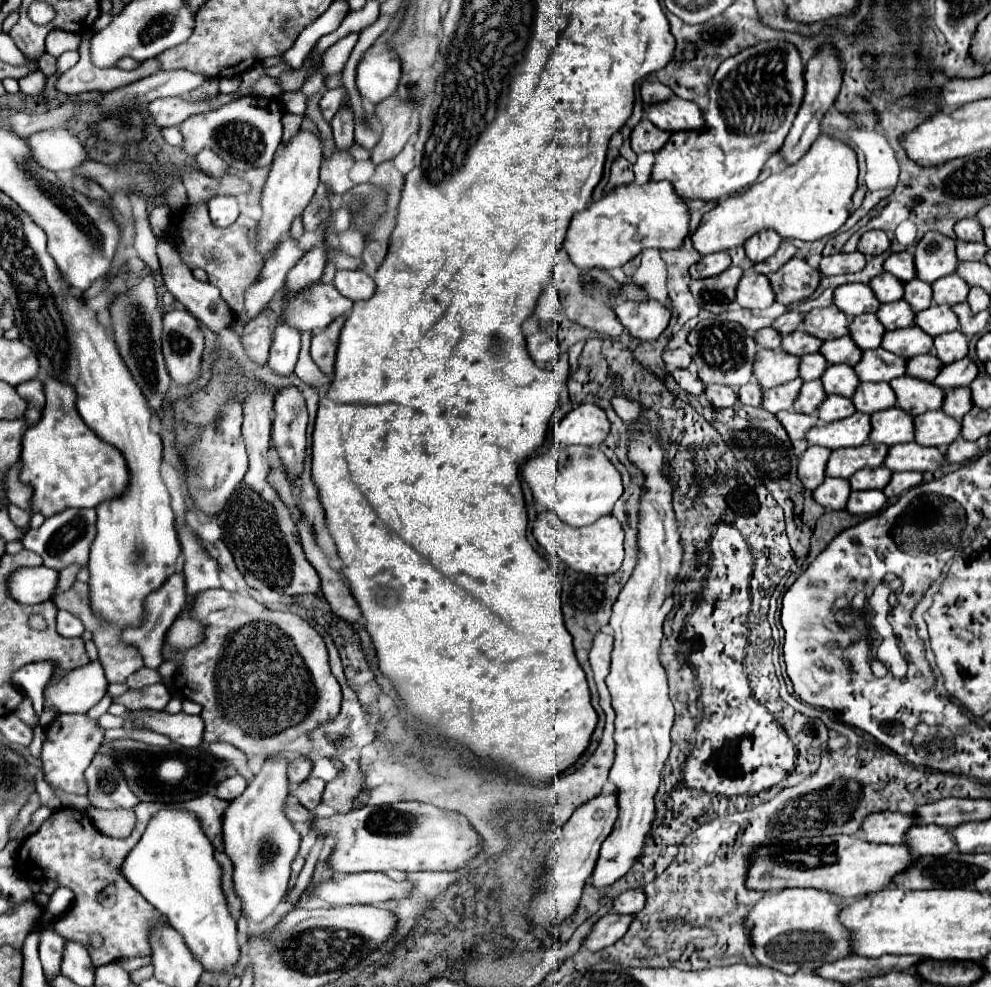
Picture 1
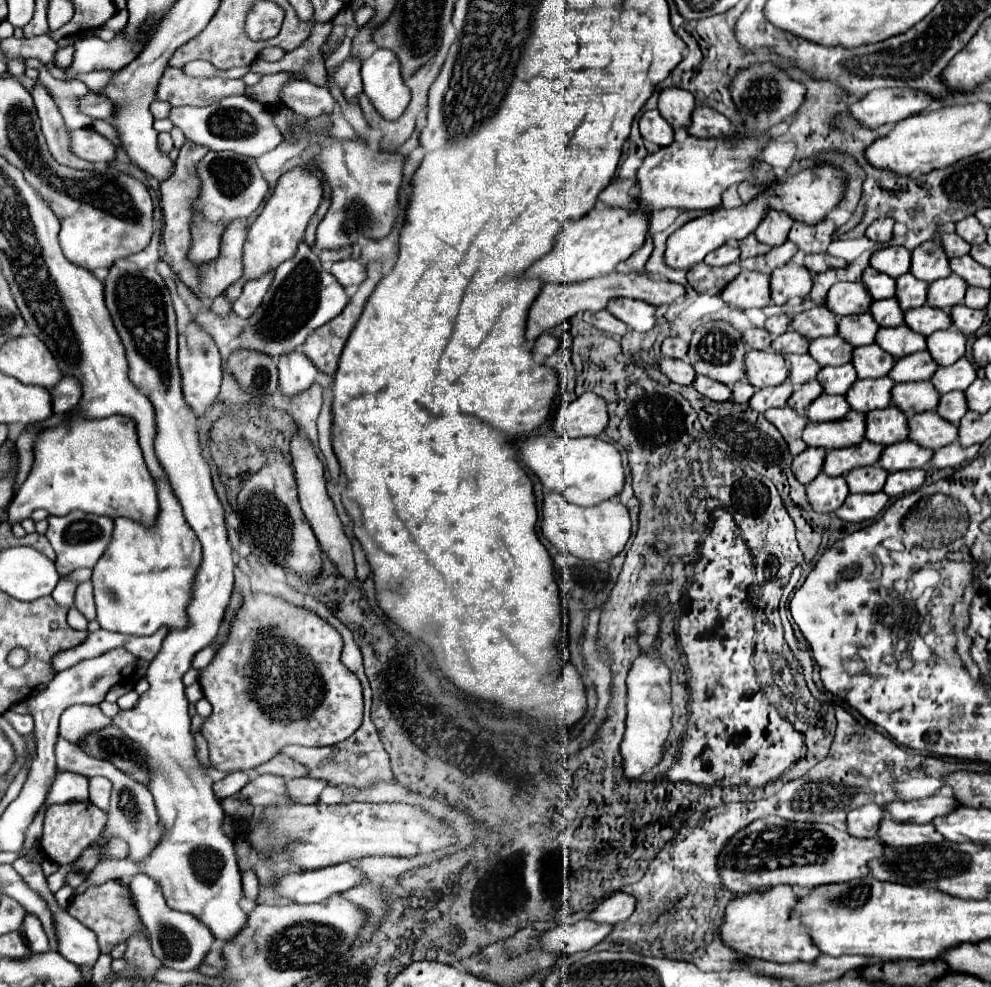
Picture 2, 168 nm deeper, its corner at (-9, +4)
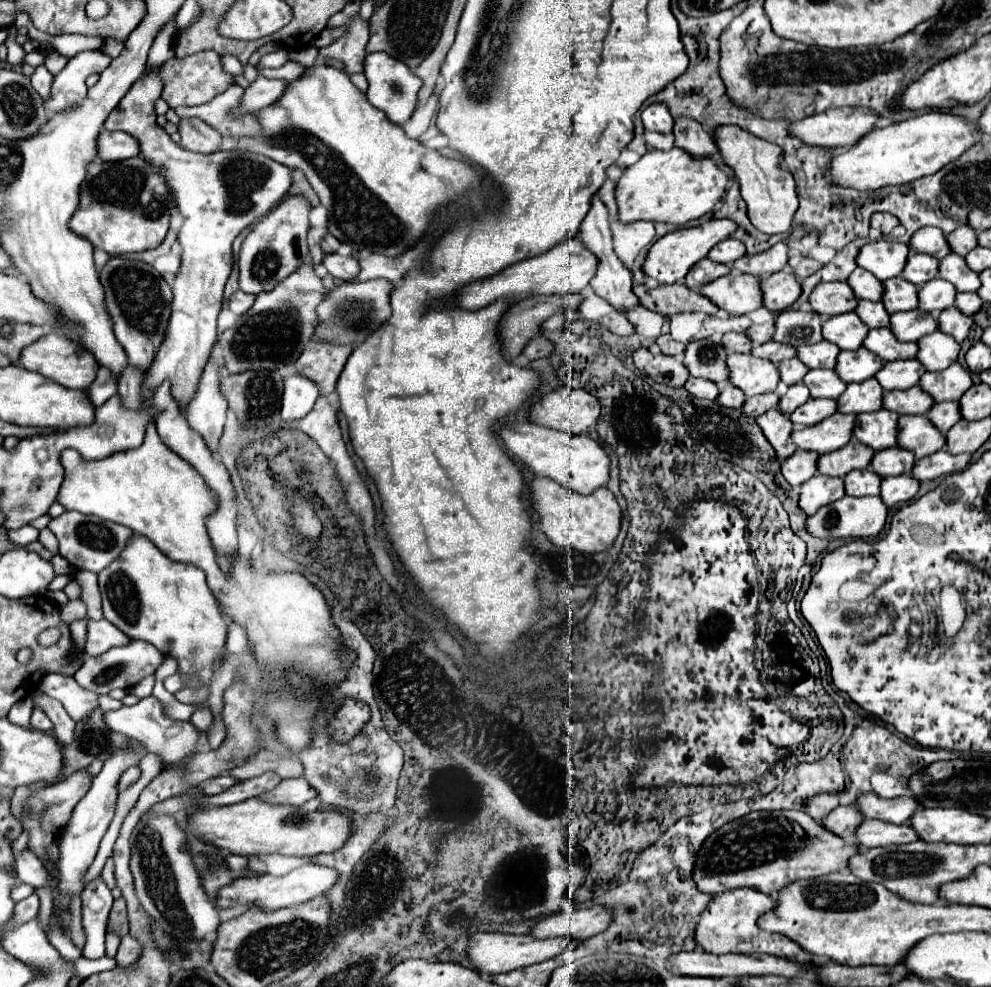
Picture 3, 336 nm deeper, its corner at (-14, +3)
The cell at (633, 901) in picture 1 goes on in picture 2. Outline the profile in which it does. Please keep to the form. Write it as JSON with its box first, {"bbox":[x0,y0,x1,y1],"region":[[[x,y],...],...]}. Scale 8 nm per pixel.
{"bbox":[586,892,636,924],"region":[[[616,892],[602,900],[586,918],[598,924],[618,924],[624,922],[634,912],[636,900],[626,892]]]}

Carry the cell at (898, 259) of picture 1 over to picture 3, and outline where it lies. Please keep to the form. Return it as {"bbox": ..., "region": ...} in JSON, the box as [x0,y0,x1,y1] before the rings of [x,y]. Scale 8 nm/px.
{"bbox":[857,241,909,281],"region":[[[875,241],[861,249],[857,257],[857,265],[871,271],[879,281],[901,275],[909,257],[909,247],[905,243],[895,241]]]}

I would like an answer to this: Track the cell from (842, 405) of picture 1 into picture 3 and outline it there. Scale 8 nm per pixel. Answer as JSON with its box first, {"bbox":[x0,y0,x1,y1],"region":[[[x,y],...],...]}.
{"bbox":[791,399,837,427],"region":[[[811,399],[805,405],[801,405],[799,409],[795,409],[795,413],[791,413],[791,421],[797,427],[811,427],[811,425],[815,425],[835,413],[837,413],[837,401]]]}

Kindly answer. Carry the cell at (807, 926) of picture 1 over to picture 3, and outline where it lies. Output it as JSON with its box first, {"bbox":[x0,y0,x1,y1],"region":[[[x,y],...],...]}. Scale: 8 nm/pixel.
{"bbox":[697,889,813,961],"region":[[[735,889],[727,891],[721,895],[715,895],[711,899],[711,905],[701,915],[701,921],[697,925],[697,943],[711,953],[773,953],[785,959],[795,959],[795,961],[811,961],[813,955],[795,945],[793,941],[787,941],[787,937],[781,935],[767,935],[765,931],[759,929],[759,917],[771,913],[775,909],[777,899],[759,893],[755,889]]]}

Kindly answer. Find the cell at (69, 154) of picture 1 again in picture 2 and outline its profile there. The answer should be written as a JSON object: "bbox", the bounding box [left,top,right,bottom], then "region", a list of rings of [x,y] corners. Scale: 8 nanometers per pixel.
{"bbox":[72,128,116,162],"region":[[[80,128],[80,130],[72,130],[72,152],[88,162],[112,162],[116,158],[116,146],[104,138],[102,134],[98,134],[92,128]]]}

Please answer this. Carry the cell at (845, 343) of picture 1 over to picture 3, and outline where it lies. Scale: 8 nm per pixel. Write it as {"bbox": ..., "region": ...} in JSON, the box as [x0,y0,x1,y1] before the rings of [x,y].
{"bbox":[797,341,839,369],"region":[[[829,341],[813,343],[813,345],[801,345],[797,349],[797,357],[809,365],[811,369],[835,369],[839,347]]]}

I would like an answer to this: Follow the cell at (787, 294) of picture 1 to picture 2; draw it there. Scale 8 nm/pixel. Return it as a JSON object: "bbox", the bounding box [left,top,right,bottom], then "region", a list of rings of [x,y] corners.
{"bbox":[770,262,812,304],"region":[[[788,262],[770,274],[770,298],[774,304],[786,304],[792,298],[804,298],[812,288],[810,272],[796,262]]]}

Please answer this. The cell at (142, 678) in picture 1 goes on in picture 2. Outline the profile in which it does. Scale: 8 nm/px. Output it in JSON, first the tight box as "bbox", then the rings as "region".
{"bbox":[88,264,246,942],"region":[[[116,264],[110,266],[108,278],[104,282],[104,294],[106,294],[106,306],[110,310],[110,316],[114,320],[114,326],[122,338],[122,344],[126,348],[126,358],[128,358],[128,378],[130,382],[142,392],[154,406],[156,414],[156,438],[154,438],[154,452],[158,462],[162,464],[166,478],[174,490],[174,496],[182,504],[184,518],[190,524],[190,528],[196,532],[198,540],[202,542],[202,566],[196,576],[194,584],[194,598],[188,604],[188,616],[190,616],[190,626],[184,630],[172,630],[160,654],[150,662],[150,668],[146,672],[146,678],[150,680],[150,690],[144,692],[136,706],[130,710],[120,710],[113,718],[116,725],[130,740],[138,742],[142,752],[146,752],[146,762],[150,768],[150,780],[148,780],[148,790],[154,796],[156,810],[160,816],[160,822],[166,826],[162,840],[158,846],[152,850],[152,854],[144,862],[134,862],[134,860],[102,860],[98,866],[90,872],[88,884],[104,884],[108,880],[122,880],[130,878],[136,872],[146,872],[150,878],[154,878],[166,896],[166,902],[174,910],[182,912],[192,912],[196,918],[200,918],[218,940],[226,942],[232,936],[238,934],[238,930],[246,924],[246,914],[240,908],[240,898],[242,898],[242,882],[240,882],[240,870],[236,864],[234,856],[234,844],[232,840],[222,832],[222,820],[224,812],[214,796],[212,788],[212,778],[196,758],[196,742],[194,734],[190,728],[190,714],[188,714],[188,700],[184,694],[184,684],[182,676],[190,670],[192,658],[196,652],[202,648],[210,646],[218,634],[220,622],[224,618],[226,606],[230,602],[232,586],[234,586],[234,560],[232,560],[232,548],[228,542],[226,534],[226,524],[224,524],[224,506],[216,496],[214,484],[212,484],[212,474],[206,458],[202,456],[200,440],[198,440],[198,426],[196,426],[196,416],[186,404],[182,396],[182,384],[180,384],[180,370],[178,370],[178,342],[176,342],[176,314],[172,308],[170,292],[162,280],[162,276],[154,270],[134,270],[126,272],[120,270]]]}

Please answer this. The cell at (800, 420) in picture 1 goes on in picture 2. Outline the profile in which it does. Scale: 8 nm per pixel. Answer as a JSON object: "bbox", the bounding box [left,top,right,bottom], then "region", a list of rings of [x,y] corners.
{"bbox":[764,406,808,456],"region":[[[784,406],[784,408],[770,408],[764,412],[764,416],[778,428],[778,432],[782,432],[782,436],[790,448],[790,454],[796,456],[802,452],[802,448],[806,448],[804,440],[800,438],[802,428],[808,424],[804,414],[798,414],[790,406]]]}

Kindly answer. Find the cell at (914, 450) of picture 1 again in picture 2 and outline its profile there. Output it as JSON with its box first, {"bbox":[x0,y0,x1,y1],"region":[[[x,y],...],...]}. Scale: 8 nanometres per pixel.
{"bbox":[878,440,932,472],"region":[[[902,440],[884,448],[878,466],[882,466],[888,472],[898,472],[908,468],[928,468],[930,458],[932,452],[928,448],[922,448],[912,440]]]}

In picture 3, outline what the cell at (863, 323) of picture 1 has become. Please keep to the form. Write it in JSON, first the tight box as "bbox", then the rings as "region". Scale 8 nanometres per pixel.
{"bbox":[823,313,869,351],"region":[[[855,313],[835,315],[823,323],[823,337],[839,345],[841,349],[851,349],[851,351],[859,349],[867,333],[869,333],[869,327],[863,325],[863,321],[855,317]]]}

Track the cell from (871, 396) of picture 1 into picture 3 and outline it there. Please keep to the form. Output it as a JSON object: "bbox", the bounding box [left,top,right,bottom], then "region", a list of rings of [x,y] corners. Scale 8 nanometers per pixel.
{"bbox":[839,379,883,413],"region":[[[867,379],[863,383],[849,383],[843,397],[839,397],[841,413],[865,413],[879,411],[883,407],[883,387],[877,379]]]}

